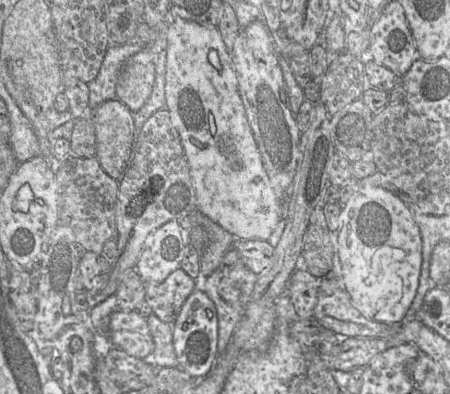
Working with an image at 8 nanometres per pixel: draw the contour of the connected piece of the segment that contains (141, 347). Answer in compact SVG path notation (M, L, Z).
M114 311L108 320L108 340L129 355L150 359L154 350L147 318L137 311Z

